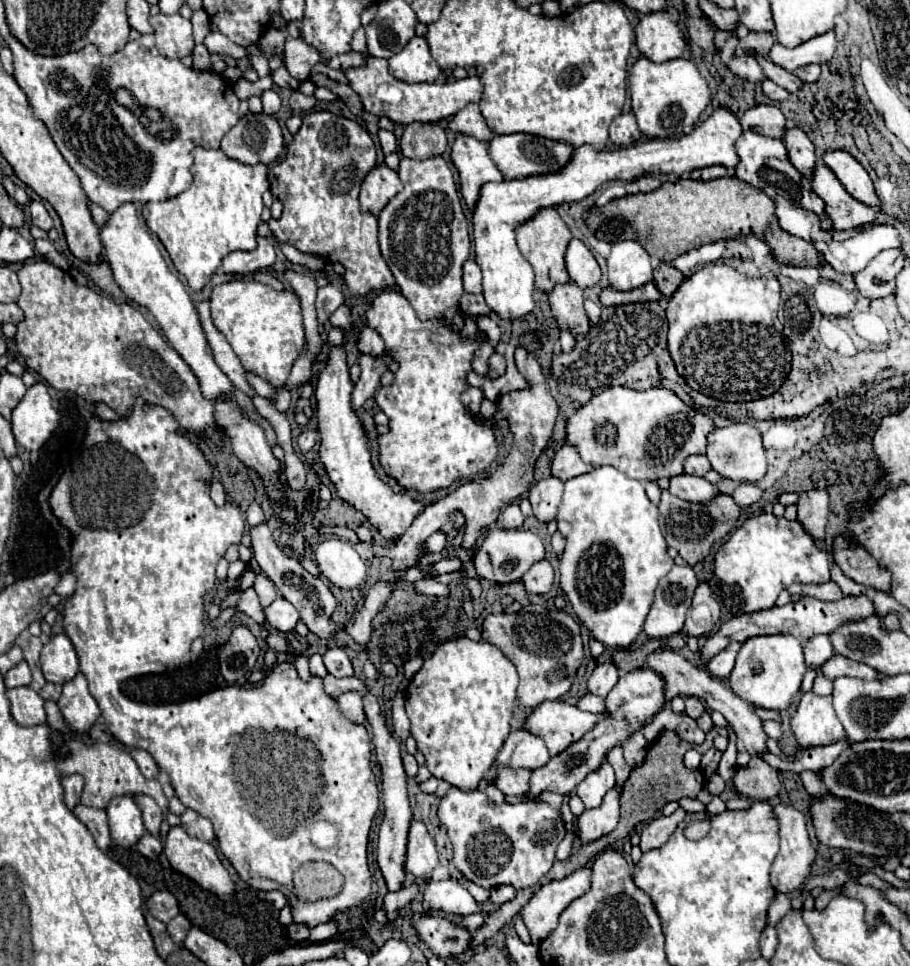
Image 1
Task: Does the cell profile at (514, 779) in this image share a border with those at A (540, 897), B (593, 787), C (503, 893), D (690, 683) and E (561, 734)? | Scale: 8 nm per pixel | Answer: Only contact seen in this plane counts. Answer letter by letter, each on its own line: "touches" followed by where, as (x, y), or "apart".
A: apart
B: apart
C: apart
D: apart
E: apart

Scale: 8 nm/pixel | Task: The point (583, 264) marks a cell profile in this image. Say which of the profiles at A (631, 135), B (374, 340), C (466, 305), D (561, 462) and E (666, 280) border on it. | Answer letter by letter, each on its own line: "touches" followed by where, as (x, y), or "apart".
A: apart
B: apart
C: apart
D: apart
E: apart

